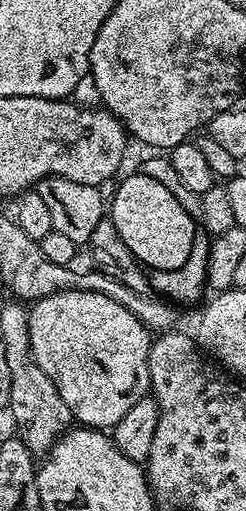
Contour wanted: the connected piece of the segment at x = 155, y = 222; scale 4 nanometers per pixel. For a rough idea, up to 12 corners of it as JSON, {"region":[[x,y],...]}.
{"region":[[128,174],[109,218],[144,268],[181,268],[197,223],[169,189]]}

